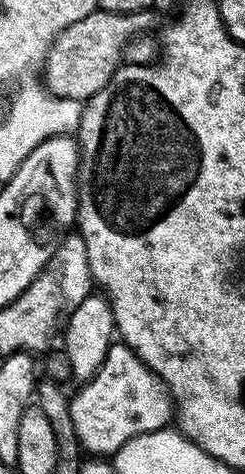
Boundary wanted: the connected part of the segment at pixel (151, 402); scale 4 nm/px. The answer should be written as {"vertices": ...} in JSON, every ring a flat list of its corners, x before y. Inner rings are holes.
{"vertices":[[113,342,105,354,105,362,93,374,91,380,82,385,79,393,70,397,73,430,79,447,88,457,111,458,133,438,141,434,159,432,173,420,171,391,165,382,129,346]]}

